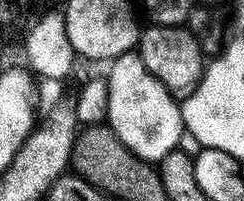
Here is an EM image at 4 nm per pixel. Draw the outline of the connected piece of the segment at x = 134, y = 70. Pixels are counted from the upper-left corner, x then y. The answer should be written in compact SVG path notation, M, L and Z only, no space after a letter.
M127 52L110 62L106 74L109 89L108 125L121 142L142 161L157 163L178 148L185 135L178 100L147 69L138 52Z

